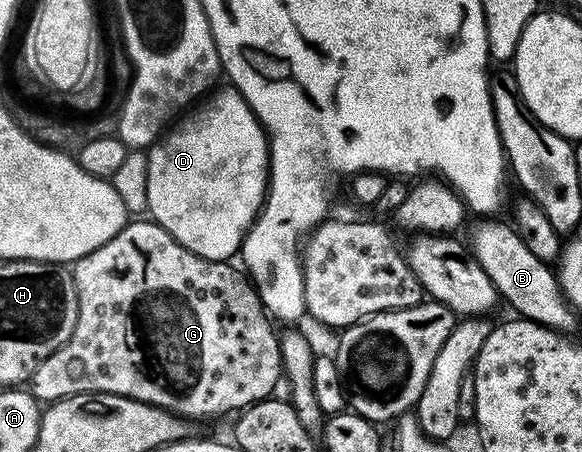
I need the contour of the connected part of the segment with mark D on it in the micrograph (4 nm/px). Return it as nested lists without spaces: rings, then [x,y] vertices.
[[[226,86],[223,92],[216,92],[199,110],[198,116],[188,117],[179,132],[172,133],[167,140],[159,139],[149,149],[146,198],[149,215],[163,228],[167,228],[185,248],[206,260],[226,262],[231,259],[233,252],[235,255],[241,249],[248,229],[254,225],[262,210],[270,178],[270,150],[266,129],[254,115],[249,102],[239,99],[238,89]]]

